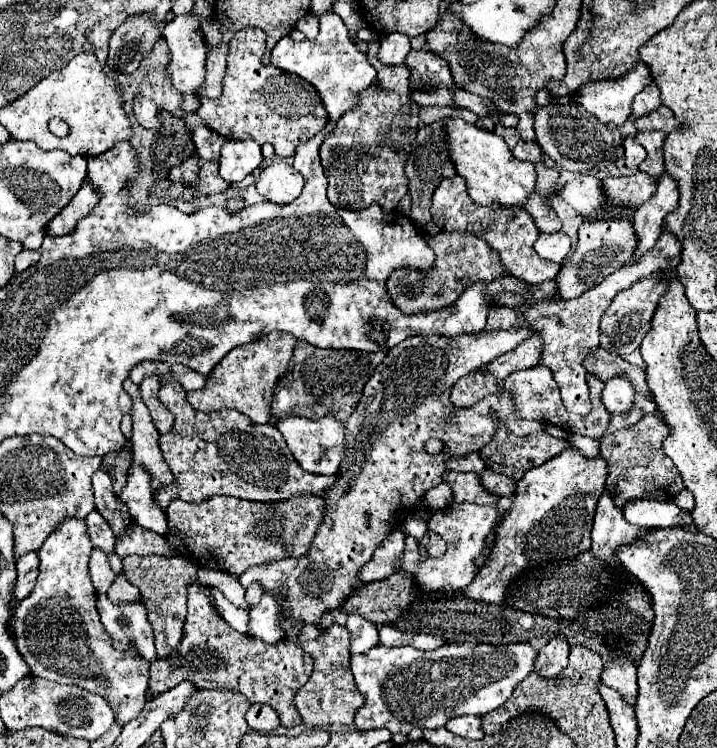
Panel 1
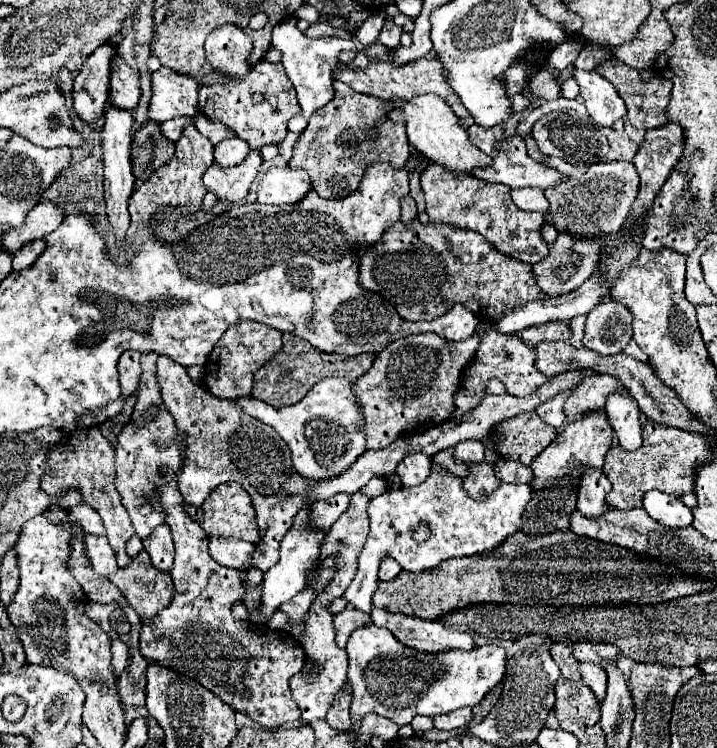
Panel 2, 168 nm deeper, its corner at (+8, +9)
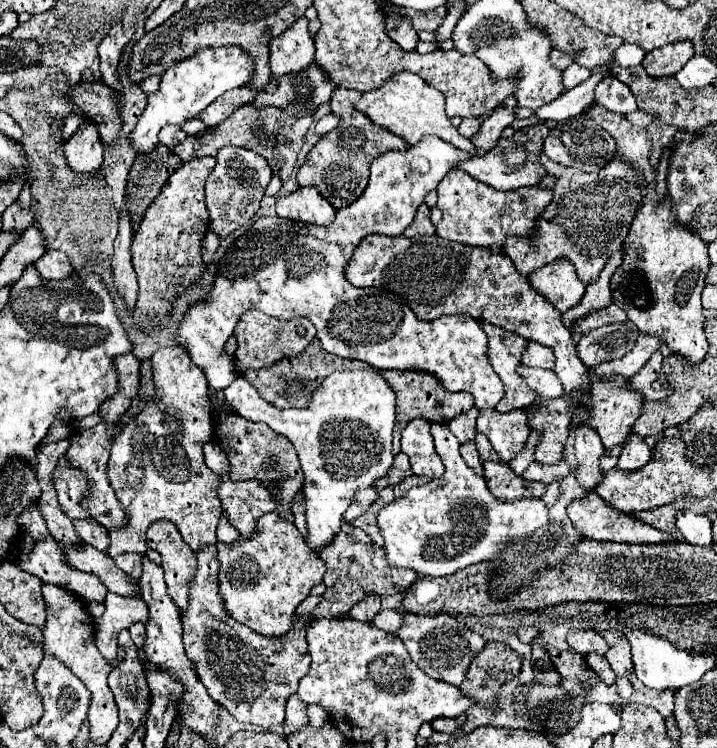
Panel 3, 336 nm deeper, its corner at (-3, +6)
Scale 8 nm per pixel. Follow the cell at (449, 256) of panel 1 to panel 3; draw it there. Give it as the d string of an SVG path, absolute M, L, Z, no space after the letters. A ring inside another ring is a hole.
M366 236L362 238L360 246L354 250L350 262L348 262L348 270L346 270L346 278L350 284L364 288L364 286L384 286L388 290L392 290L394 294L398 294L400 298L404 298L404 302L418 314L418 318L424 320L434 320L440 316L448 316L448 314L470 314L472 318L480 320L480 322L490 322L494 326L500 326L508 332L520 334L522 338L528 338L532 342L544 344L548 348L554 350L556 356L556 364L552 368L552 372L558 376L558 380L564 386L564 392L572 398L578 400L576 406L576 414L572 414L572 428L574 428L574 448L576 448L576 458L578 458L578 470L576 470L576 478L580 482L580 486L584 486L586 490L594 490L594 486L602 480L598 462L600 456L604 456L604 446L600 442L600 436L590 430L588 420L590 420L590 396L592 396L592 388L588 386L590 382L590 372L588 368L580 362L580 358L576 356L576 348L572 342L572 334L570 330L564 328L562 320L560 320L560 312L544 298L540 296L536 290L532 290L532 286L528 284L528 276L518 274L514 264L510 262L510 258L498 250L490 250L490 248L482 248L482 246L468 246L468 244L460 244L460 242L448 242L440 236L414 236L414 238L406 238L406 236ZM574 392L580 392L580 396L572 396Z

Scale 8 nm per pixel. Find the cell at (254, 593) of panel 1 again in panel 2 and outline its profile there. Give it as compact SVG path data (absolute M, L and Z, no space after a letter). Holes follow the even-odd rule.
M177 481L157 487L157 495L175 541L175 563L171 567L175 597L153 621L141 621L141 655L149 663L191 675L191 679L199 681L237 711L247 713L261 727L273 729L285 723L297 723L301 711L291 699L289 679L305 665L305 653L299 641L289 631L271 629L253 621L235 621L231 615L231 605L249 587L259 585L263 573L257 569L245 573L229 569L209 557L205 531L185 511Z

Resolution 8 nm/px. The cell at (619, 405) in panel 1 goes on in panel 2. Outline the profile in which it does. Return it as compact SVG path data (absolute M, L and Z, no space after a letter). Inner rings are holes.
M613 391L613 395L605 397L603 409L619 437L619 445L627 451L637 451L643 439L641 439L641 421L639 421L641 411L633 395L629 395L629 391Z

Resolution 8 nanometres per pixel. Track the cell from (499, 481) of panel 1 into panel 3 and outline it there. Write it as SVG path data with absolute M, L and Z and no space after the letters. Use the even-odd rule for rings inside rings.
M560 460L556 464L540 464L540 462L532 462L530 468L524 470L524 478L526 480L536 480L542 484L552 484L558 482L562 478L566 478L572 472L572 466L566 460Z

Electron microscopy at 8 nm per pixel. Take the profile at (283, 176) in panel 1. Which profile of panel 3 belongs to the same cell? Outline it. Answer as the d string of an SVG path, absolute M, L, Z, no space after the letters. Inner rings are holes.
M298 188L294 194L278 198L278 202L276 202L276 214L280 218L288 218L288 220L294 220L294 222L304 222L306 226L314 226L314 224L316 226L328 226L334 220L336 210L330 206L330 202L326 202L318 194L318 190L314 190L314 188Z

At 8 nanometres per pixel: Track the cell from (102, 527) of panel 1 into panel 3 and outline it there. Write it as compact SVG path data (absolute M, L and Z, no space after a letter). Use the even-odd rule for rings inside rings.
M74 520L74 530L82 542L102 552L108 550L108 542L110 542L108 530L104 526L98 526L94 520Z

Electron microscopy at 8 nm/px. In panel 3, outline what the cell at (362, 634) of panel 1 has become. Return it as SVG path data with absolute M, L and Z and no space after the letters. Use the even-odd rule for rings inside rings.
M432 422L432 438L436 444L436 452L446 466L446 472L442 474L442 478L430 480L424 486L410 488L406 492L406 496L394 500L392 506L386 506L378 512L378 524L380 524L382 536L386 540L386 544L384 544L386 560L390 564L402 566L402 568L412 568L420 576L448 576L470 564L492 560L494 554L506 550L514 542L524 542L538 528L548 524L548 510L540 498L526 498L526 500L514 500L514 502L494 498L484 482L484 476L478 476L462 460L460 442L448 430L446 424Z

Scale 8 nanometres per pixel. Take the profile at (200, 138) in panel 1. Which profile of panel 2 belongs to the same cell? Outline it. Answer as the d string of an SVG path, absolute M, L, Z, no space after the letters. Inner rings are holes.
M181 117L181 119L169 119L161 125L161 131L163 135L169 139L169 141L177 141L181 137L181 131L189 125L189 123L195 123L195 117Z

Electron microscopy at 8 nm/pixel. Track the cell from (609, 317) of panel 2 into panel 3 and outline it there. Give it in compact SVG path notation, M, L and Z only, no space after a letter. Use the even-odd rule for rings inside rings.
M626 322L624 326L612 324L588 330L588 334L580 336L576 344L578 358L588 368L594 368L602 362L610 362L612 358L624 358L632 350L638 334L640 330L634 326L634 322Z

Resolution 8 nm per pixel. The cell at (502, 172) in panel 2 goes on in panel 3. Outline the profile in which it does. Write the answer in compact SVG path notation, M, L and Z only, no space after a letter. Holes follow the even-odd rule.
M534 124L526 126L518 132L514 132L512 138L500 138L498 144L486 152L480 158L470 158L466 162L458 162L456 168L464 170L472 178L496 188L496 190L516 190L520 186L534 186L542 178L542 166L540 166L540 152L542 152L542 142L548 136L548 126L546 124Z

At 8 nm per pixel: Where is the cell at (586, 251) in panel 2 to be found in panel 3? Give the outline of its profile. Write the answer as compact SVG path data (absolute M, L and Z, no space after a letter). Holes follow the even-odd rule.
M556 260L542 270L536 270L530 274L530 282L534 290L540 290L540 294L544 294L544 298L548 298L548 302L552 302L562 314L576 306L586 290L586 284L580 282L568 260Z

